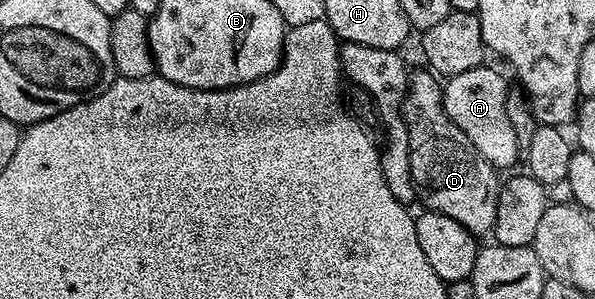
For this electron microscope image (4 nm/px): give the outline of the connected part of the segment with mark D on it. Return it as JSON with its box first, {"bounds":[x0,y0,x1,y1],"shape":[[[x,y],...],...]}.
{"bounds":[401,68,499,235],"shape":[[[428,68],[414,72],[409,78],[409,90],[401,104],[401,118],[407,127],[411,147],[411,179],[417,188],[420,204],[426,210],[455,219],[474,235],[492,234],[495,227],[495,207],[499,192],[498,170],[455,127],[447,115],[443,100],[443,85]]]}

